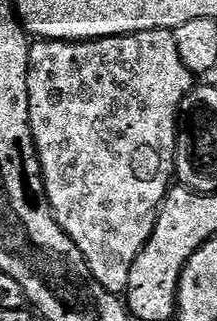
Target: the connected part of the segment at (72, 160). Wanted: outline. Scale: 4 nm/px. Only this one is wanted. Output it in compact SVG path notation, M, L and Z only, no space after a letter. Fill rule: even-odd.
M169 29L136 31L130 35L112 35L106 39L84 39L82 43L68 43L66 39L37 39L29 48L29 124L41 162L45 196L49 199L53 216L57 218L67 237L75 241L79 253L83 253L95 281L99 281L99 285L103 285L103 289L107 289L112 295L124 296L131 281L131 265L135 265L135 257L139 257L139 253L147 245L155 229L161 202L165 200L165 195L174 182L177 166L177 124L181 102L194 86L195 76L187 69L187 65L183 65L183 57L179 57L179 48L175 46L175 37Z

